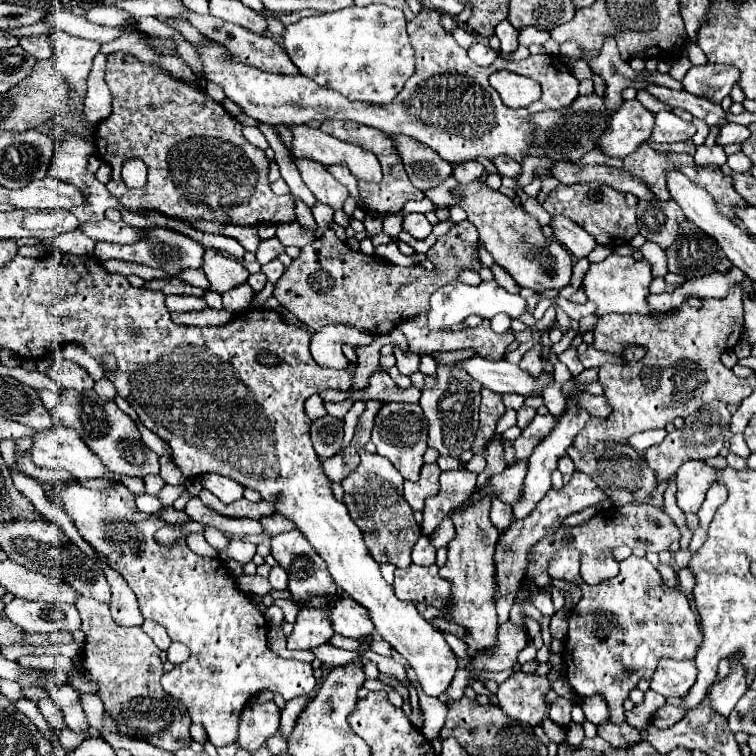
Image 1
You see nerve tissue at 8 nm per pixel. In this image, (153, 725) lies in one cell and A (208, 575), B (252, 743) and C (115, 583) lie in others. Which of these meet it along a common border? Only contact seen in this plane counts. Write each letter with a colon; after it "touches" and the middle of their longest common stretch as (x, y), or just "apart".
A: touches (174, 698)
B: apart
C: touches (119, 623)

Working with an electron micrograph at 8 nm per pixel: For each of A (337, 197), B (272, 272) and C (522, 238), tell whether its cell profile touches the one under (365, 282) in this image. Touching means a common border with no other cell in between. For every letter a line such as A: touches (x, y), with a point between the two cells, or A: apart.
A: apart
B: touches (280, 276)
C: touches (475, 228)

